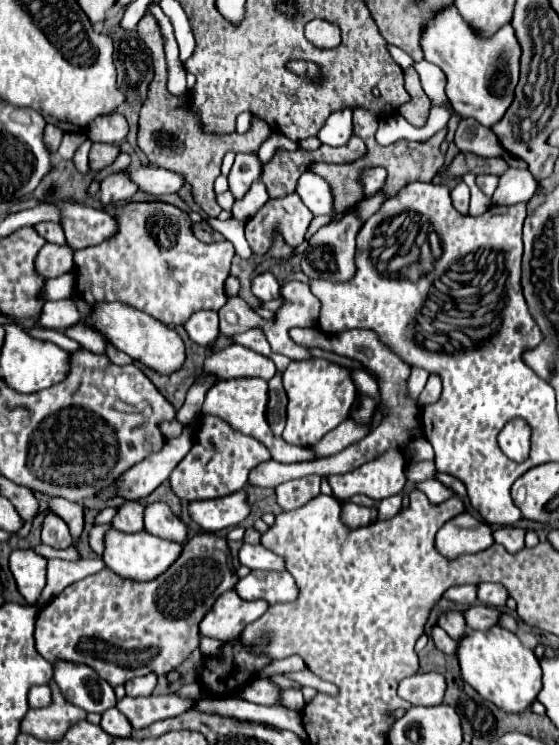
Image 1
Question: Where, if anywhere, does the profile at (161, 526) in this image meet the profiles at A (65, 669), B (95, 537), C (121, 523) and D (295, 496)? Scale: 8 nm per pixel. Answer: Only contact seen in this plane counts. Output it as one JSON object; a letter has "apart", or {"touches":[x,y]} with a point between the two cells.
{"A":"apart","B":"apart","C":{"touches":[143,516]},"D":"apart"}

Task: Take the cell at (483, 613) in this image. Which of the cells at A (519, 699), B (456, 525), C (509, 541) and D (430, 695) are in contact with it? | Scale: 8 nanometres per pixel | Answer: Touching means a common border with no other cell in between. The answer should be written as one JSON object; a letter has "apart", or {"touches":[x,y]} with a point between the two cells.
{"A":{"touches":[482,630]},"B":"apart","C":"apart","D":"apart"}

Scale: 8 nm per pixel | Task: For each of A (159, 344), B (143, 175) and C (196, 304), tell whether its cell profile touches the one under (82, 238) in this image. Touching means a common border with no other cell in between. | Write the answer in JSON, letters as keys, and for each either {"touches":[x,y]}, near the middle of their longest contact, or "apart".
{"A":"apart","B":"apart","C":{"touches":[103,239]}}

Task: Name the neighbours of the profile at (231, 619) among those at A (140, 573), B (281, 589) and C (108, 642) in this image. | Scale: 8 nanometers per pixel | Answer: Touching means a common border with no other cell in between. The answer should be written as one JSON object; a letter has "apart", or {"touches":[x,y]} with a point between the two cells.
{"A":"apart","B":{"touches":[250,600]},"C":{"touches":[210,609]}}

